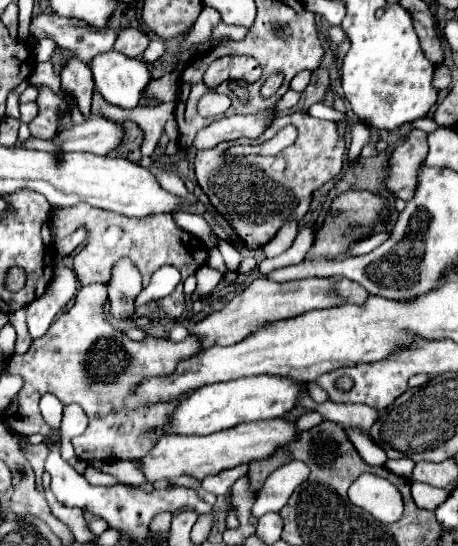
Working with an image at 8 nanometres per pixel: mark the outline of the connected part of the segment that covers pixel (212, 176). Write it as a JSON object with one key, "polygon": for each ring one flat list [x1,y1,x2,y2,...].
{"polygon":[[297,110,289,116,281,116,275,118,269,130,279,130,287,124,295,124,299,130,299,138,295,140,293,146,281,150,275,156,243,156,243,158,223,158,223,152,235,144,235,142,225,142,219,144,215,148,209,150,199,150,195,156,195,176,197,182,201,186,201,190,209,196,211,204,215,206,215,210,233,226,233,230,237,232,237,236,241,238,243,246,247,250,259,250,263,248,277,232,283,224,295,220,301,222,303,216,309,212,311,204,313,204,313,192,321,186,325,186,327,182,335,180,341,172,343,172,343,162,345,162,345,140,337,130,337,122,329,122,329,120,317,120,313,116,309,116,307,110]]}

